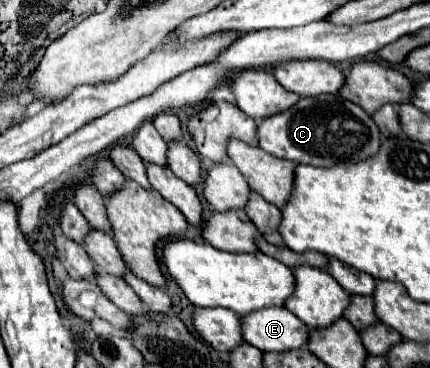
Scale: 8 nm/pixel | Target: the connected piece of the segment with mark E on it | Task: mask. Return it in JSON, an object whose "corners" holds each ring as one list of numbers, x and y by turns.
{"corners":[[262,308,252,316,240,318,244,342,262,352,284,352,302,348,308,342,308,326,286,308]]}

